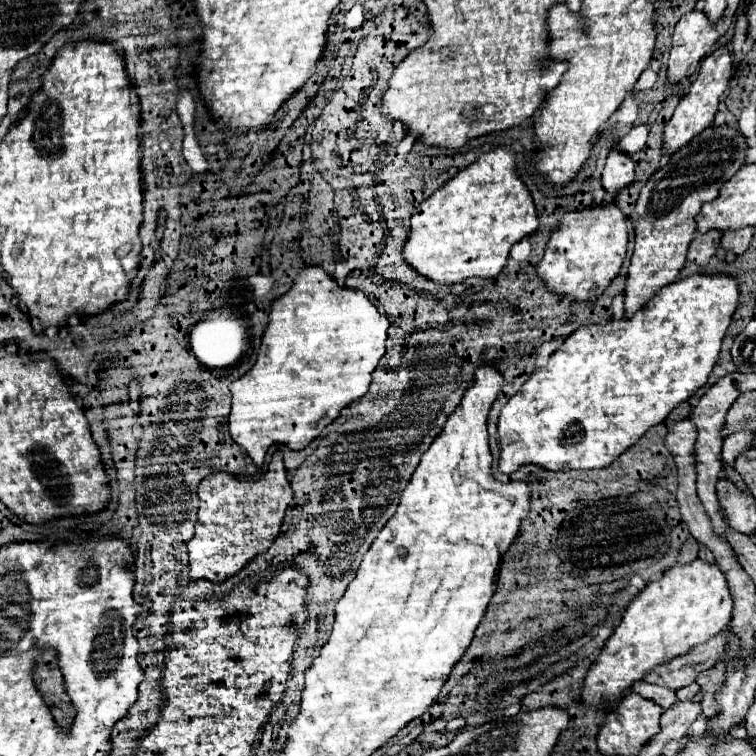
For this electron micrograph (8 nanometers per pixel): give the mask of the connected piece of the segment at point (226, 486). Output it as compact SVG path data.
M269 470L259 478L239 480L229 472L213 472L201 480L199 512L195 536L189 540L189 578L223 582L237 574L253 556L265 552L279 534L285 508L293 502L291 484L281 480L277 472Z

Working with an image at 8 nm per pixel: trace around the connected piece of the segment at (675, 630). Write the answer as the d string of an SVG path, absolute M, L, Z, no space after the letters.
M695 558L689 564L675 564L667 572L661 574L659 580L649 582L633 600L627 604L621 622L617 624L611 638L601 648L601 654L597 662L591 666L591 670L585 676L585 688L583 688L583 702L587 704L601 704L615 706L617 700L623 696L623 690L629 688L635 680L641 680L653 666L675 658L677 654L685 654L699 642L705 642L713 636L717 636L721 630L725 630L731 622L733 612L733 598L729 592L727 578L723 570L717 566L717 562L705 562L701 558Z

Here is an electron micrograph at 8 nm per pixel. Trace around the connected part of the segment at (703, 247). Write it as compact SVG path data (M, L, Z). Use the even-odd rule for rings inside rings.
M709 230L709 232L695 232L691 244L689 244L689 254L687 258L695 264L709 264L711 256L715 254L717 246L719 246L719 240L721 240L721 232L719 230Z

